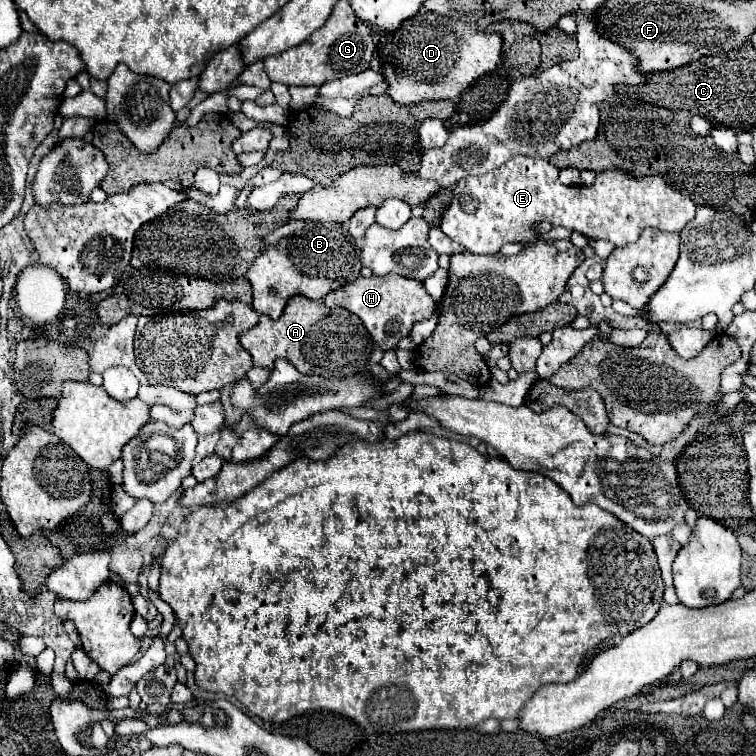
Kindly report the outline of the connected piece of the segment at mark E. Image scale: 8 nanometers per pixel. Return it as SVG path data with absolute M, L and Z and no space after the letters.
M516 156L516 158L508 160L508 162L502 164L500 168L496 168L496 170L484 174L484 176L472 176L472 178L460 180L460 182L454 186L452 204L450 204L450 208L444 212L440 228L442 228L442 232L444 232L446 236L450 236L450 238L456 240L458 244L462 244L468 252L474 252L474 254L496 254L496 252L500 250L500 246L506 244L506 242L522 242L522 244L526 244L526 242L534 240L534 238L536 238L534 226L540 224L540 222L550 222L550 224L554 224L554 226L566 226L566 228L570 228L570 230L574 230L574 232L580 232L580 234L584 234L584 236L588 236L588 238L594 238L594 240L610 240L610 242L614 242L616 246L626 246L626 244L636 242L636 240L640 238L642 230L646 230L646 228L654 228L654 230L660 230L660 232L682 232L682 226L686 226L686 224L694 218L694 214L696 214L696 204L694 204L688 196L680 194L678 190L674 190L674 188L670 188L666 182L662 182L662 176L632 178L632 176L626 176L626 172L622 172L622 170L606 170L606 172L600 172L600 174L596 176L594 186L590 186L590 188L588 188L588 186L564 186L564 184L558 180L558 168L554 168L550 162L546 162L546 160L542 160L542 158Z

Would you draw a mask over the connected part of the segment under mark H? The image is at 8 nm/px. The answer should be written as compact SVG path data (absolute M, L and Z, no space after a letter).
M386 274L386 276L370 276L370 278L358 278L356 282L348 284L346 288L338 288L330 292L324 298L326 306L342 306L356 314L362 324L366 326L370 338L382 348L382 350L394 350L396 344L410 336L412 326L420 320L426 320L430 312L434 310L432 296L424 290L424 284L418 280L410 280L398 274Z

